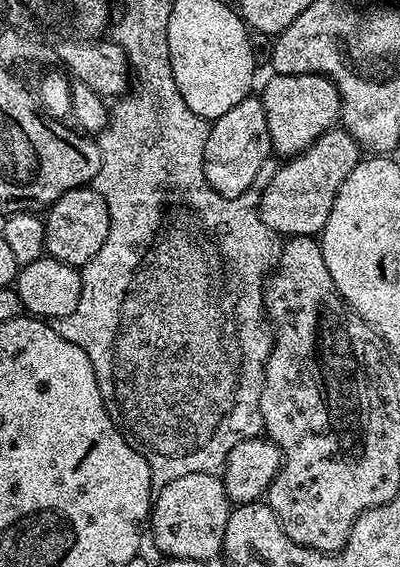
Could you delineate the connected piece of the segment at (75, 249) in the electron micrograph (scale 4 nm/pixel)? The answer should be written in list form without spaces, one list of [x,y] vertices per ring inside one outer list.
[[[95,187],[66,191],[47,210],[44,217],[44,251],[47,256],[58,259],[67,265],[82,267],[106,243],[110,231],[110,211],[106,199]]]

